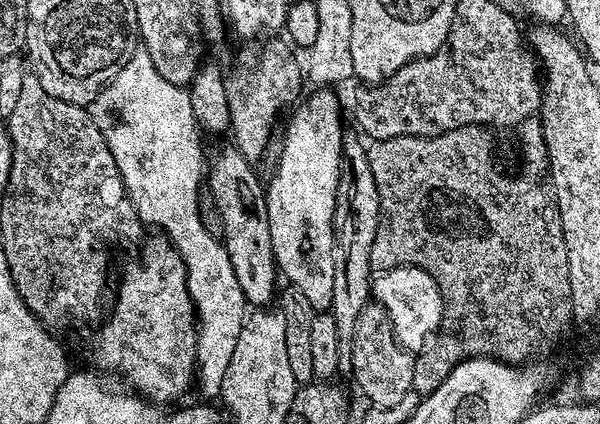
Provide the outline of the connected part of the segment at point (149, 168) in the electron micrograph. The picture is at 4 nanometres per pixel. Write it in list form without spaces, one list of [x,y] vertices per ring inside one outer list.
[[[143,48],[133,49],[124,67],[113,76],[111,82],[96,95],[90,110],[97,119],[103,120],[107,114],[116,113],[116,123],[107,127],[108,147],[118,164],[118,172],[122,176],[124,186],[128,190],[128,198],[136,210],[136,217],[141,223],[161,226],[163,237],[171,242],[173,248],[180,253],[184,267],[188,273],[188,291],[198,319],[196,332],[196,378],[198,390],[205,394],[205,399],[212,400],[219,395],[224,375],[224,363],[234,356],[234,344],[238,344],[240,329],[244,326],[246,303],[242,288],[238,288],[238,276],[234,276],[234,268],[230,264],[224,243],[219,238],[210,236],[206,228],[202,228],[202,220],[198,220],[198,196],[202,189],[202,175],[206,170],[206,158],[200,155],[200,146],[196,143],[198,127],[192,115],[192,105],[188,99],[189,91],[184,86],[176,86],[173,82],[162,80],[158,76],[158,68],[150,60],[150,52]]]

